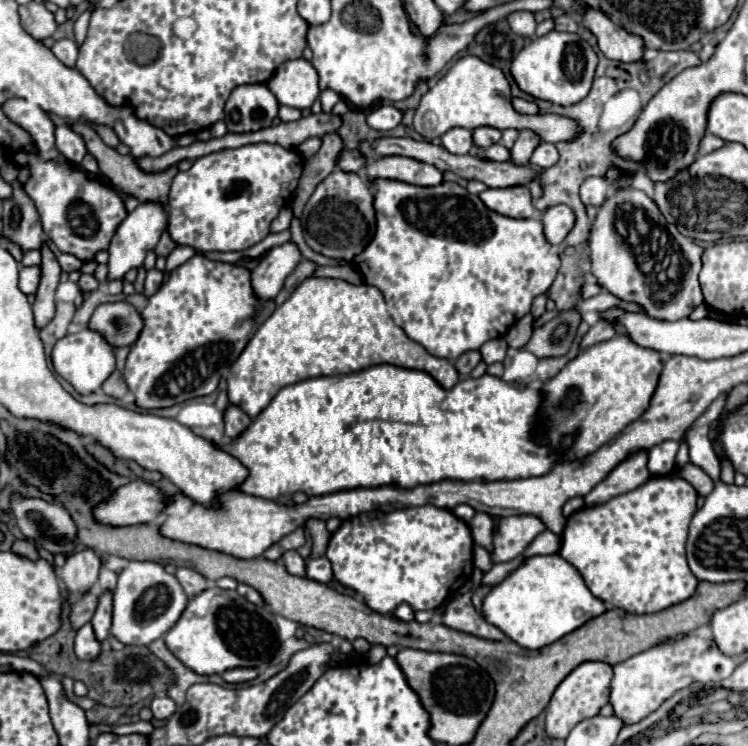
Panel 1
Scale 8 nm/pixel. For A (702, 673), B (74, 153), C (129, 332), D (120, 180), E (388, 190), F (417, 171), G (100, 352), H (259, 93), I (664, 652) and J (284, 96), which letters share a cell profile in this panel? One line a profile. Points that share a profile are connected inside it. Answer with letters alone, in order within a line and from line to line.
A I
B
C
D
E
F
G
H
J

